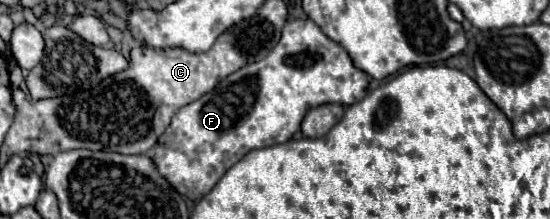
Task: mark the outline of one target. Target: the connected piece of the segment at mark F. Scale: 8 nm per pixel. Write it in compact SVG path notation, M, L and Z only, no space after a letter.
M311 18L289 20L283 28L279 44L267 54L267 58L239 68L237 72L221 80L211 92L183 106L173 116L169 128L153 148L153 160L155 164L159 164L159 172L163 172L163 176L179 194L187 196L189 200L201 200L201 196L205 196L219 182L219 178L247 152L291 140L291 136L299 132L299 124L307 110L323 104L357 104L365 98L367 86L369 76L359 70L347 50L331 40Z

